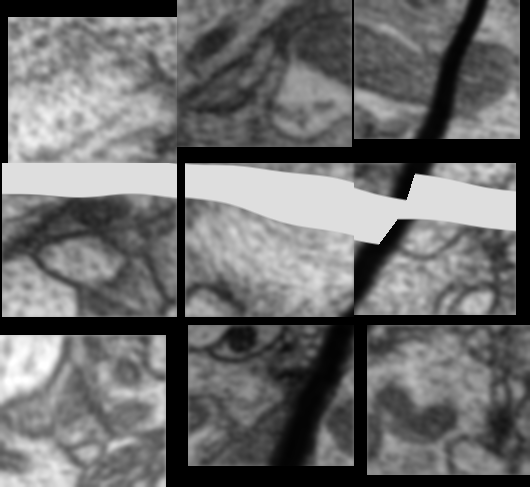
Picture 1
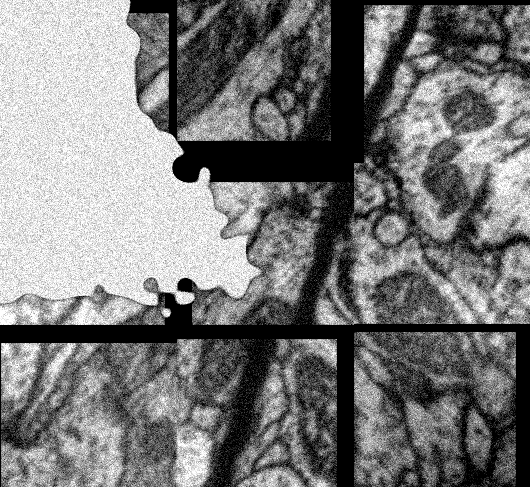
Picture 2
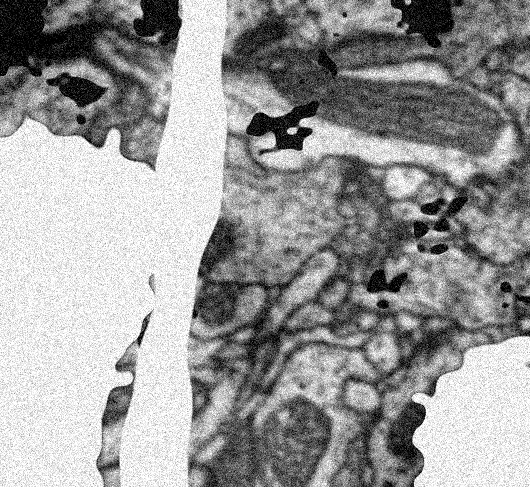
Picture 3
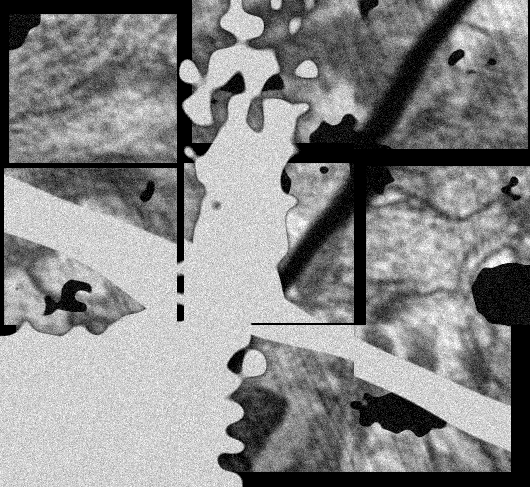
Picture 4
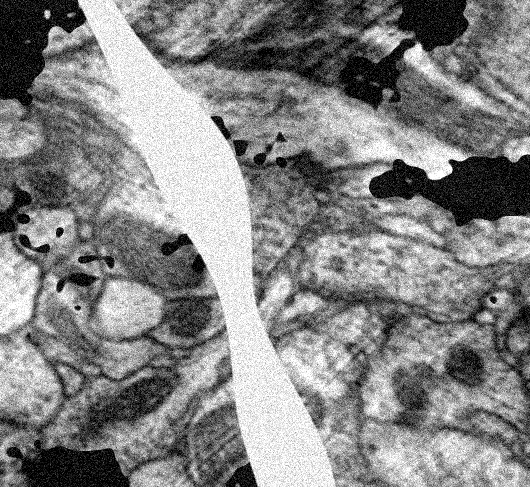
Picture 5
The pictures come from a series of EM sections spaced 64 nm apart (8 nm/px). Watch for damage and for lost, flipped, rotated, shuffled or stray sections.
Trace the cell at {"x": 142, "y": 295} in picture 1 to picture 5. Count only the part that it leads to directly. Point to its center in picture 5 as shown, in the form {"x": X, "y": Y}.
{"x": 85, "y": 230}

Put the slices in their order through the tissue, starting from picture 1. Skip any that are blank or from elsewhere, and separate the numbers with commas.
1, 4, 3, 2, 5

